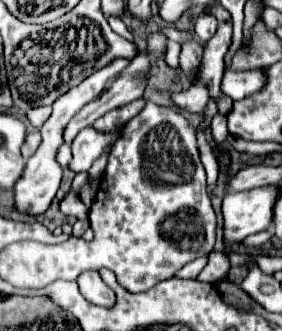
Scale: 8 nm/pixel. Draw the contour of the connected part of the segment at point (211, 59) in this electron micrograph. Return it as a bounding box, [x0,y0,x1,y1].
[197,21,233,115]

